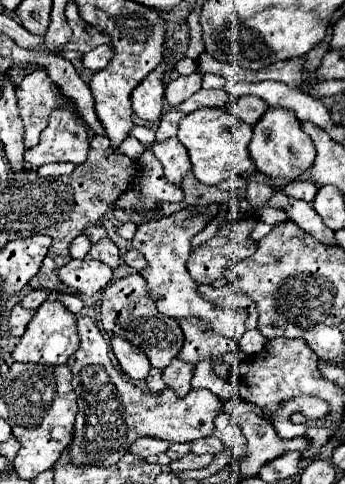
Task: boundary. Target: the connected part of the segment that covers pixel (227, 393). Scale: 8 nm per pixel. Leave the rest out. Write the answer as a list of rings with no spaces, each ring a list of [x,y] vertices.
[[[203,358],[203,360],[197,362],[197,368],[195,368],[195,374],[193,374],[191,386],[193,388],[207,388],[213,394],[219,394],[219,398],[223,398],[223,402],[227,402],[227,400],[231,400],[235,396],[233,386],[229,382],[225,382],[223,378],[219,378],[213,372],[211,358]]]

